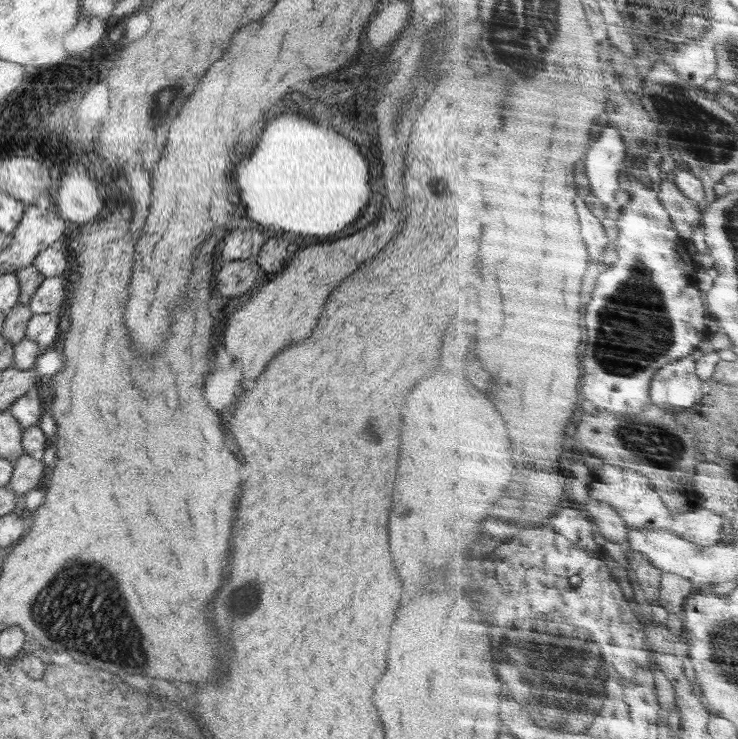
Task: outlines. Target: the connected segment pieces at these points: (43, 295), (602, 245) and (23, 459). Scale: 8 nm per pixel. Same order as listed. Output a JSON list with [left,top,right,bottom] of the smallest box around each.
[[29,275,67,314],[576,198,610,262],[7,455,44,496]]

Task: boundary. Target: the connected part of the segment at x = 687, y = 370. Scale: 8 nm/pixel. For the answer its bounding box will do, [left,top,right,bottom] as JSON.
[651,356,705,412]

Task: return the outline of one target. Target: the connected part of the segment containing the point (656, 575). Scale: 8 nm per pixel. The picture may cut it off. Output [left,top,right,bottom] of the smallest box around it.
[628,549,666,601]

